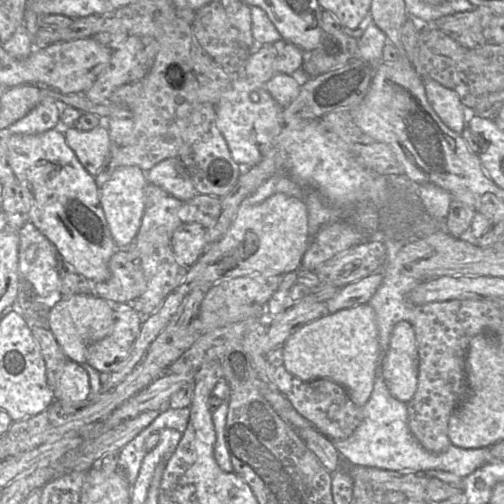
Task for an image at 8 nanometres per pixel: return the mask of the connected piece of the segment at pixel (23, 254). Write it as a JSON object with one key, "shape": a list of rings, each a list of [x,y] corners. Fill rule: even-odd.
{"shape":[[[31,224],[19,231],[18,271],[41,297],[60,294],[61,259],[54,245]]]}

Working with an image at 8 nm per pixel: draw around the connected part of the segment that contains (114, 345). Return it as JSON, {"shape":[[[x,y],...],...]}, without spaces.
{"shape":[[[117,303],[114,307],[115,325],[110,335],[94,342],[87,349],[86,362],[100,373],[119,370],[129,358],[133,345],[143,322],[142,317],[131,306],[131,303]]]}

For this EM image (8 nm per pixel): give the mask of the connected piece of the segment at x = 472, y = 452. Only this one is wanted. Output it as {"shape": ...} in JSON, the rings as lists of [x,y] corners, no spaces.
{"shape":[[[377,371],[371,396],[362,408],[360,424],[348,438],[333,441],[333,445],[343,461],[351,466],[398,472],[442,470],[464,478],[492,461],[490,447],[464,449],[451,445],[446,451],[438,454],[425,450],[410,431],[407,404],[390,394],[381,371]]]}

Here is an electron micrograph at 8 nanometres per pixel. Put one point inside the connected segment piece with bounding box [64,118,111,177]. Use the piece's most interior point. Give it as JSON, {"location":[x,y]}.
{"location":[92,147]}

